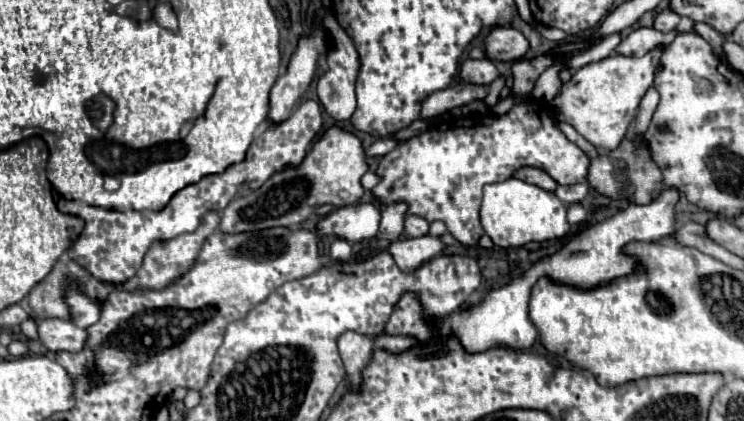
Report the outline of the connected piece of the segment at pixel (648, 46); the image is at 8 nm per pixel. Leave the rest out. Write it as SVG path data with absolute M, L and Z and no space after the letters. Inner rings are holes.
M690 19L681 20L679 28L669 33L663 33L663 31L657 31L657 29L647 29L647 27L641 27L641 29L635 29L633 33L629 33L621 43L619 47L615 49L617 53L621 55L631 55L631 57L643 57L645 53L653 51L655 47L657 49L663 49L667 47L675 36L679 32L690 31L693 26L693 21Z

